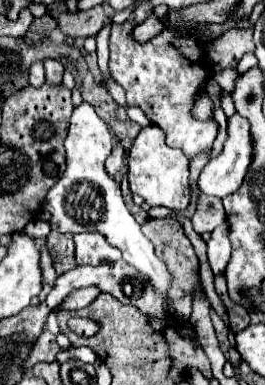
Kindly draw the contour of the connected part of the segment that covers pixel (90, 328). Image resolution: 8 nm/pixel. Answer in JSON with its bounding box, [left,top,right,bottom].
[69,319,99,337]

